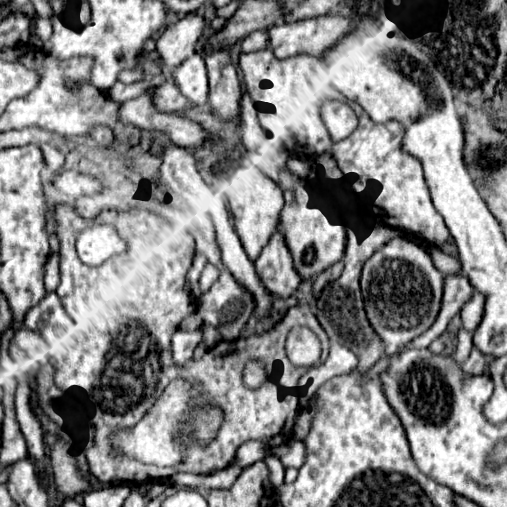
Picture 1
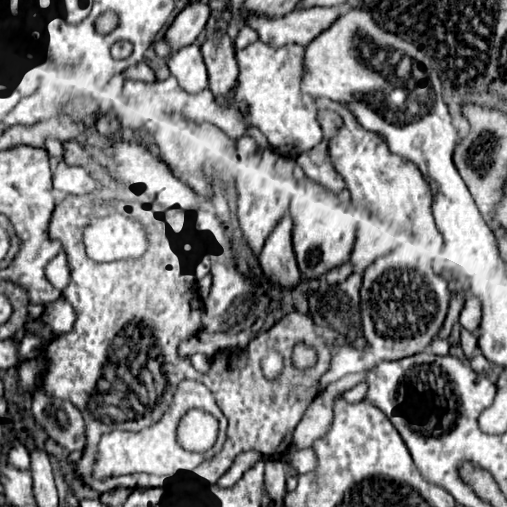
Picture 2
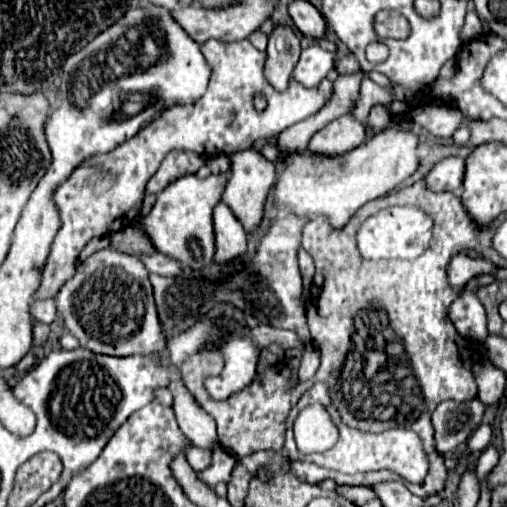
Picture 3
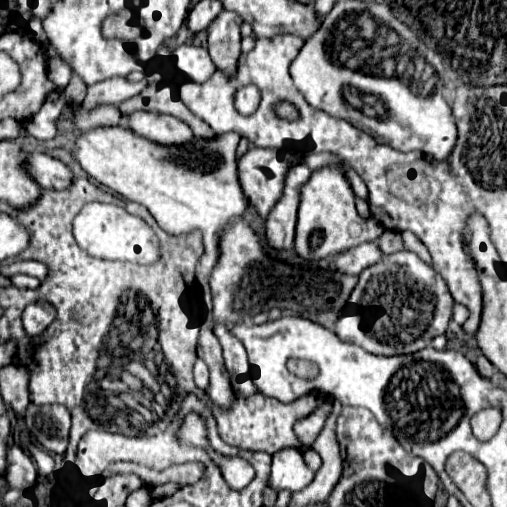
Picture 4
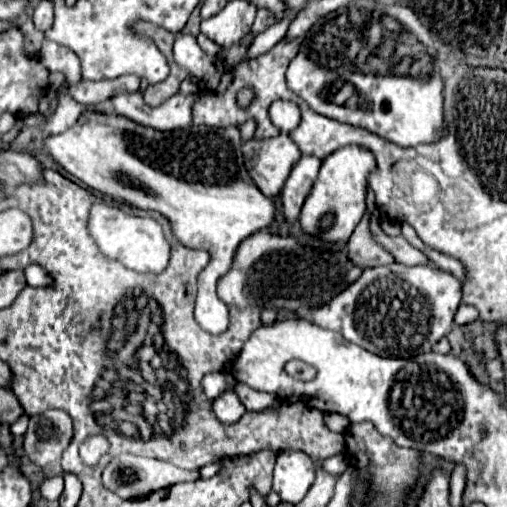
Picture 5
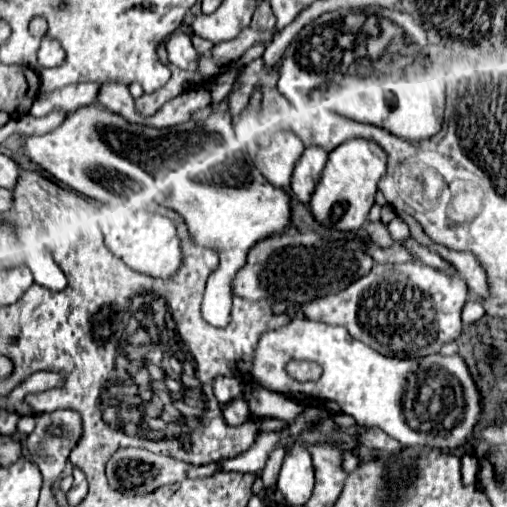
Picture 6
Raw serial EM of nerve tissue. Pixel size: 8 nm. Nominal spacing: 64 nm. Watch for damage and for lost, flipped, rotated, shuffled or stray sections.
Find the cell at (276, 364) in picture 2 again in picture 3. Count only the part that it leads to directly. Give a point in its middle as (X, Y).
(240, 360)

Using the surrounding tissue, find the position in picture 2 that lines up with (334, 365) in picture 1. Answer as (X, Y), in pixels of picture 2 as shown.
(335, 371)

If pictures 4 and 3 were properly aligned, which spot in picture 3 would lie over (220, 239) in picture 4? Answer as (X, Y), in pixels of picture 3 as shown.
(286, 239)

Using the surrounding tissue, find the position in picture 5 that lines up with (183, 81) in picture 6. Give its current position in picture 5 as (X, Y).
(189, 79)

